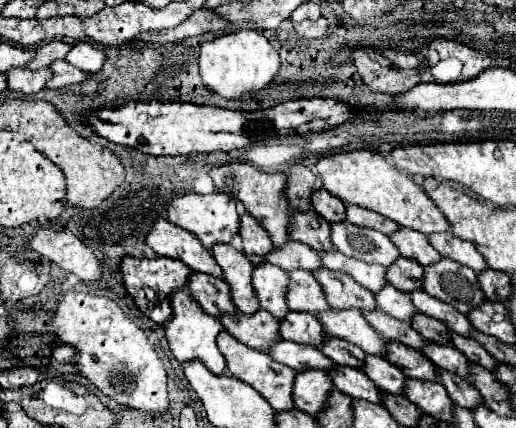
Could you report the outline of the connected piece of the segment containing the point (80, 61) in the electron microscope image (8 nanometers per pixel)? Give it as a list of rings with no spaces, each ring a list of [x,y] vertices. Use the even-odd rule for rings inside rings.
[[[79,42],[65,56],[65,62],[73,64],[73,66],[89,72],[89,74],[93,74],[105,64],[105,54],[99,48],[95,48],[93,44],[89,44],[89,42]]]

